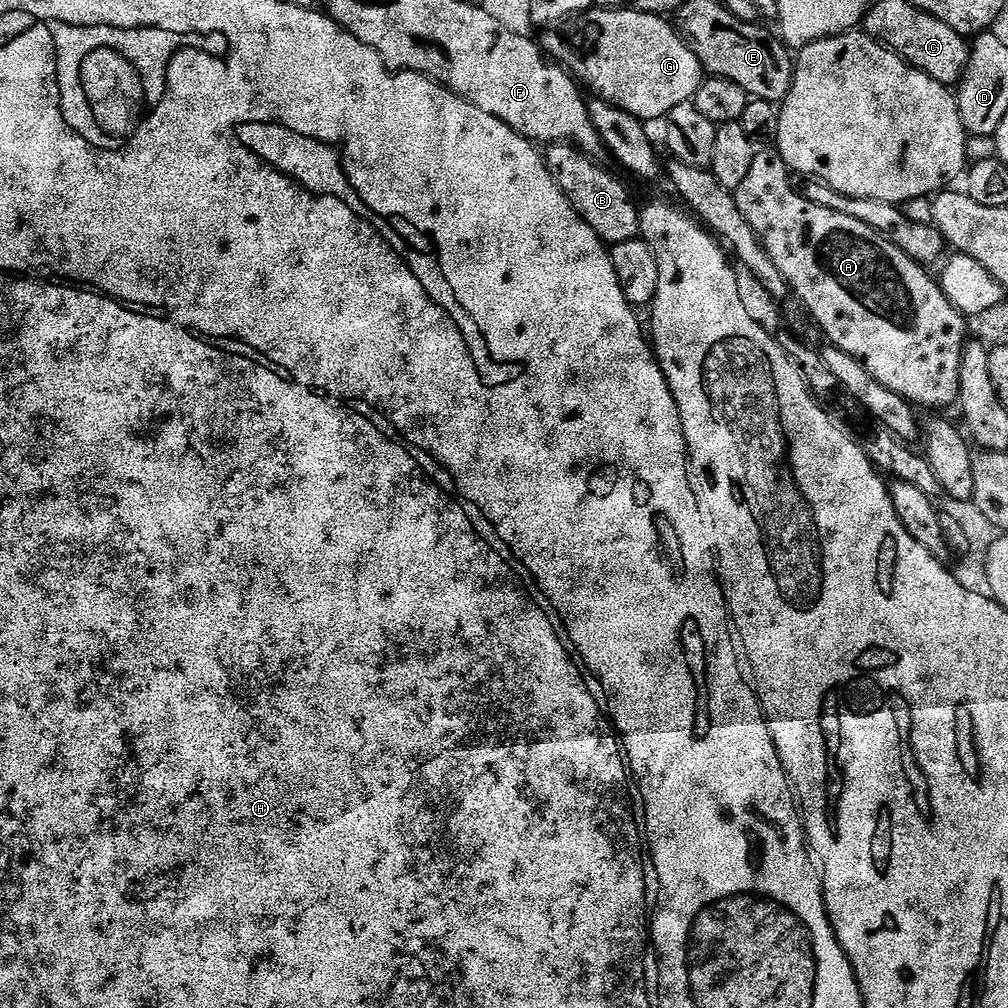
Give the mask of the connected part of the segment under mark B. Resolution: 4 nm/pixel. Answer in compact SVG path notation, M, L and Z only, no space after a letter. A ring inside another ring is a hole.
M561 142L550 144L546 148L548 169L558 182L562 194L570 198L574 210L598 234L605 245L611 246L618 242L630 242L640 236L640 208L632 201L628 188L612 172L607 172L599 163L599 159L588 156L575 144Z

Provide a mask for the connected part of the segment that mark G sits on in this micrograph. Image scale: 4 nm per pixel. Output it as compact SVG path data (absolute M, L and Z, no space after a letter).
M628 6L619 8L616 12L592 8L575 21L576 28L569 30L568 40L562 33L556 32L560 30L545 31L548 33L545 34L544 40L542 39L542 48L553 61L567 68L589 93L592 91L593 97L621 108L635 120L663 121L670 114L670 110L674 110L674 106L689 103L706 79L704 67L694 54L694 50L690 50L679 31L669 21L668 25L664 20L667 19L663 15L638 12Z

